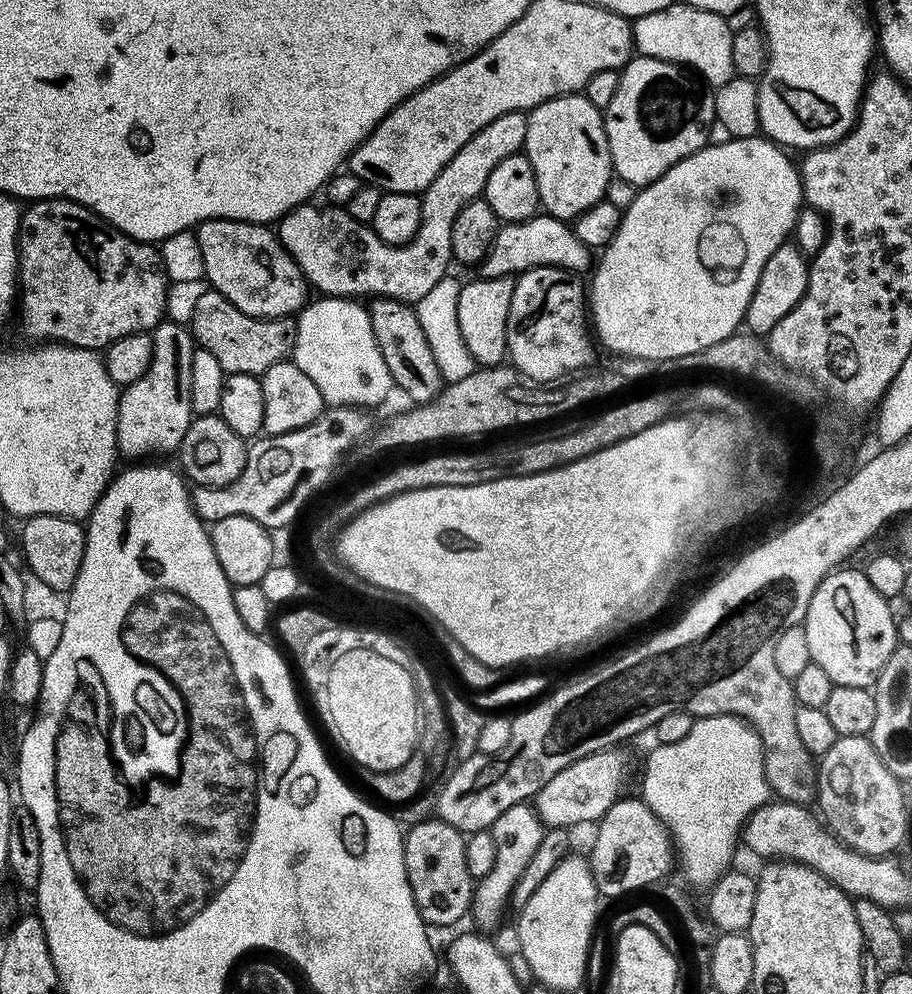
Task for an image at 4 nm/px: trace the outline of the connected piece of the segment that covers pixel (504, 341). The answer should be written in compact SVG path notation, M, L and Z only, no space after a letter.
M503 276L502 278L490 278L489 280L481 280L479 278L473 278L469 284L465 283L461 287L458 294L458 330L462 330L462 342L466 342L466 350L470 350L470 354L476 360L477 365L494 368L505 363L508 355L508 339L506 338L506 318L510 318L510 298L514 298L514 286L516 285L515 279L510 276Z

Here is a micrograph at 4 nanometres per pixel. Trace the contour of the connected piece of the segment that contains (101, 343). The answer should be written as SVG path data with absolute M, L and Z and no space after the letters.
M33 200L23 209L20 217L20 267L18 269L18 320L20 316L20 332L28 342L55 342L69 344L75 348L90 348L93 350L107 349L108 345L118 342L118 338L126 338L130 334L139 332L151 333L157 324L165 319L166 298L170 281L164 274L164 267L160 261L159 251L151 243L136 240L118 230L110 222L94 214L86 206L73 200Z

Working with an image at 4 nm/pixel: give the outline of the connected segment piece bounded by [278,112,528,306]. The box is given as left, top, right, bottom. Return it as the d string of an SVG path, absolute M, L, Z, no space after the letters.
M511 112L502 114L502 118L494 118L490 126L482 126L446 166L430 182L430 186L424 189L420 205L422 206L422 218L418 226L418 234L408 244L381 244L378 234L372 227L358 222L354 217L340 206L323 206L319 208L316 202L301 204L293 208L291 212L280 217L278 221L278 235L282 246L298 262L302 274L308 279L309 285L316 288L317 293L328 298L394 298L404 304L416 305L424 295L430 291L437 282L442 282L444 276L449 275L453 267L452 247L450 237L454 230L454 222L462 206L470 206L470 202L481 199L484 195L486 181L490 179L491 172L499 166L505 158L517 155L523 149L526 142L526 126L528 125L528 112Z

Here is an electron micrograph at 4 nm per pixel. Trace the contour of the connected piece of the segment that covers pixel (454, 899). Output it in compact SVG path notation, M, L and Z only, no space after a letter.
M431 818L407 829L404 861L410 890L425 924L456 924L469 915L474 881L466 866L466 836L445 820Z

